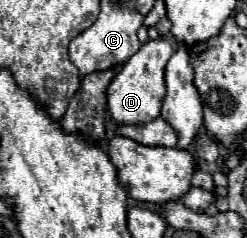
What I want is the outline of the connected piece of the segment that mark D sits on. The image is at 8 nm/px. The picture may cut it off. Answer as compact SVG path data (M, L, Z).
M155 39L141 45L141 49L127 59L121 73L107 87L107 107L111 119L117 125L137 125L153 121L161 115L161 103L165 97L165 63L173 55L173 47L167 39Z

